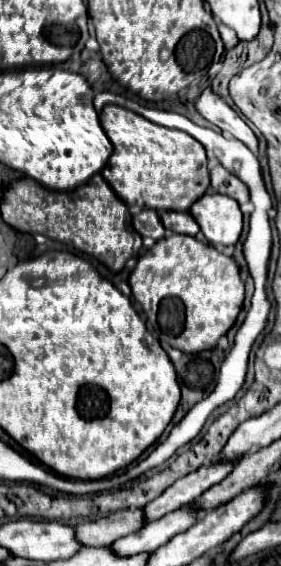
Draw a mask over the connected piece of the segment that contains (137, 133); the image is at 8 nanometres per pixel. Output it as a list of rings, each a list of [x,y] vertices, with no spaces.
[[[119,105],[103,107],[99,121],[113,145],[113,153],[101,175],[125,205],[155,211],[187,211],[207,191],[209,171],[205,149],[187,133],[153,125]]]

